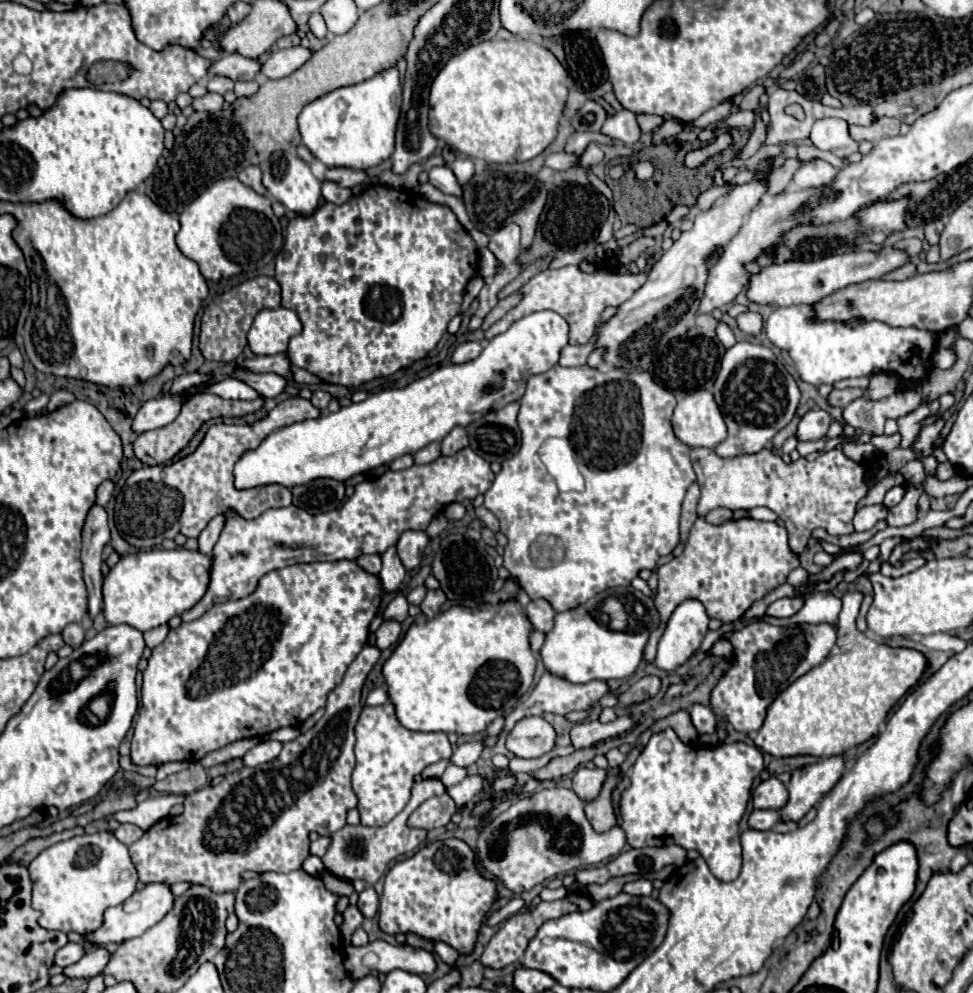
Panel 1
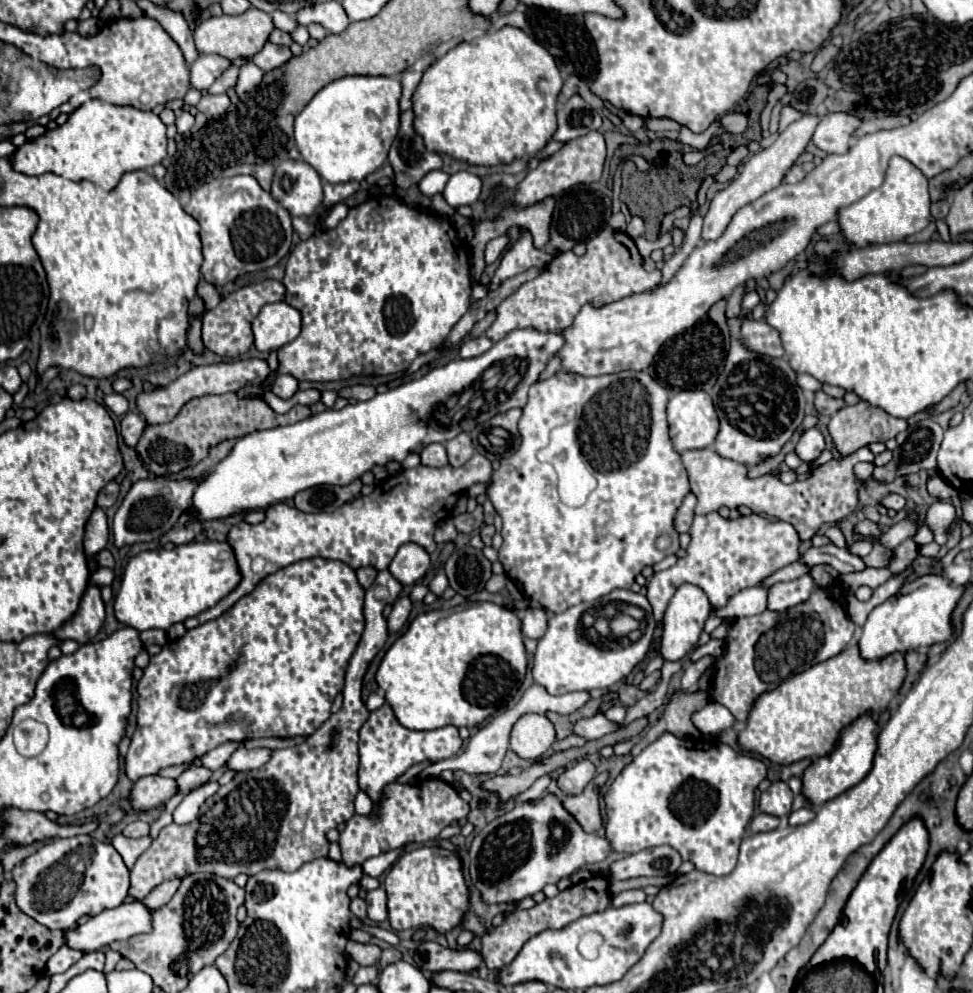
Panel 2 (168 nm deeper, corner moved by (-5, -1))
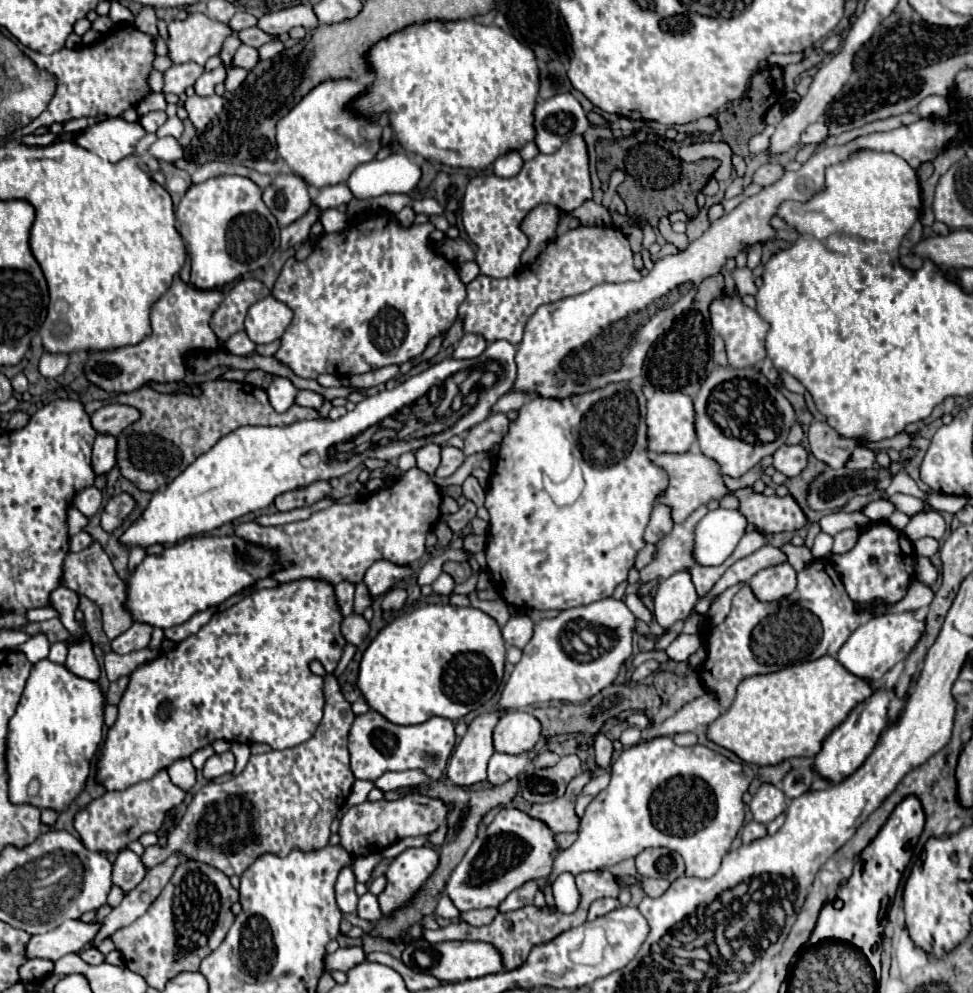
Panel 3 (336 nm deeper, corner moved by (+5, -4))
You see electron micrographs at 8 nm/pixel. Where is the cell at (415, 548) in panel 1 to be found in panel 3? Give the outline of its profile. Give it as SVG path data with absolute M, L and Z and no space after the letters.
M379 560L365 572L363 582L365 582L369 594L373 598L377 598L377 596L383 596L387 590L391 590L397 580L409 578L411 574L413 572L409 566L397 566L397 564L391 564L387 560Z

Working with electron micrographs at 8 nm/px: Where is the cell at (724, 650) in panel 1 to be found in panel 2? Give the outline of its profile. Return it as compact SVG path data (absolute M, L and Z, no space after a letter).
M711 639L707 644L695 648L692 655L690 654L690 659L692 662L696 662L706 655L711 655L717 659L723 654L724 646L723 640Z

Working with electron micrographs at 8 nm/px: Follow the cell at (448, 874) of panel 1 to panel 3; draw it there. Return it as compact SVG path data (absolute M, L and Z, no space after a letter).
M431 846L407 848L399 854L387 870L387 888L379 896L381 912L391 914L403 898L411 898L423 886L423 878L435 870L435 862L439 862L439 854Z

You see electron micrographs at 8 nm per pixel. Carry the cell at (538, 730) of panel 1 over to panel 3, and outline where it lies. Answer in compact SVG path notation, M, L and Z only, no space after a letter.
M507 712L493 730L495 752L521 754L531 750L541 738L541 724L531 712Z

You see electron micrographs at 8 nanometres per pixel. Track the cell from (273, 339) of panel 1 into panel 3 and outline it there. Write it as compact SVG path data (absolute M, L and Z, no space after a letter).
M267 296L249 306L245 332L255 344L269 344L283 336L289 326L293 312L273 296Z

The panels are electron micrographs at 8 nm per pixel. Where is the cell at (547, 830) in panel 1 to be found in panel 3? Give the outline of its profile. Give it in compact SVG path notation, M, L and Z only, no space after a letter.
M503 808L489 828L479 830L471 848L465 852L463 860L447 880L443 894L451 898L459 912L499 906L509 892L523 886L527 880L547 878L551 872L553 850L557 850L553 832L547 830L543 822L527 816L521 810Z

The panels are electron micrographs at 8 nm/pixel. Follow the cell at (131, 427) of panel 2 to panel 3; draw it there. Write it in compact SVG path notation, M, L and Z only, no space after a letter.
M103 434L95 438L91 468L97 476L107 474L115 466L115 442L117 438L103 438Z

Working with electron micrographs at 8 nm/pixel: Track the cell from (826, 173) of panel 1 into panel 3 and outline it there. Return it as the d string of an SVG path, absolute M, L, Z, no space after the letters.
M763 164L753 172L753 182L759 186L771 186L783 176L783 168L779 164Z

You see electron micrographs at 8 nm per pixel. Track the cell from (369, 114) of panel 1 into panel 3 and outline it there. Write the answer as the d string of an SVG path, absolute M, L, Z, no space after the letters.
M329 80L313 88L295 108L277 122L277 154L293 174L309 186L323 188L347 182L359 162L369 162L381 148L381 128L377 122L355 116L349 110L351 98L363 94L365 84L351 80Z

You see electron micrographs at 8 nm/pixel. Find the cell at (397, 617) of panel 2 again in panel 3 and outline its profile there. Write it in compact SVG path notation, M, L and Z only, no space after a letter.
M391 588L383 596L381 606L383 606L383 610L399 610L399 608L403 608L405 600L407 600L407 592L403 588Z

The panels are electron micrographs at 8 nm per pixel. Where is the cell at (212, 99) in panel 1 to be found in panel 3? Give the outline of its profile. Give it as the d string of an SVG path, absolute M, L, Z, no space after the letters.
M197 94L189 96L185 102L185 108L189 112L189 120L193 122L195 130L203 130L223 108L223 100L219 96L209 96L209 98L201 98Z

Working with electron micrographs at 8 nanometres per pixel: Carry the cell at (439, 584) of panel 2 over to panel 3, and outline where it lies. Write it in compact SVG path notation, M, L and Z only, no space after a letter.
M443 572L443 574L433 582L433 592L435 592L435 594L441 594L441 596L447 596L447 594L451 594L453 586L455 586L453 578Z

